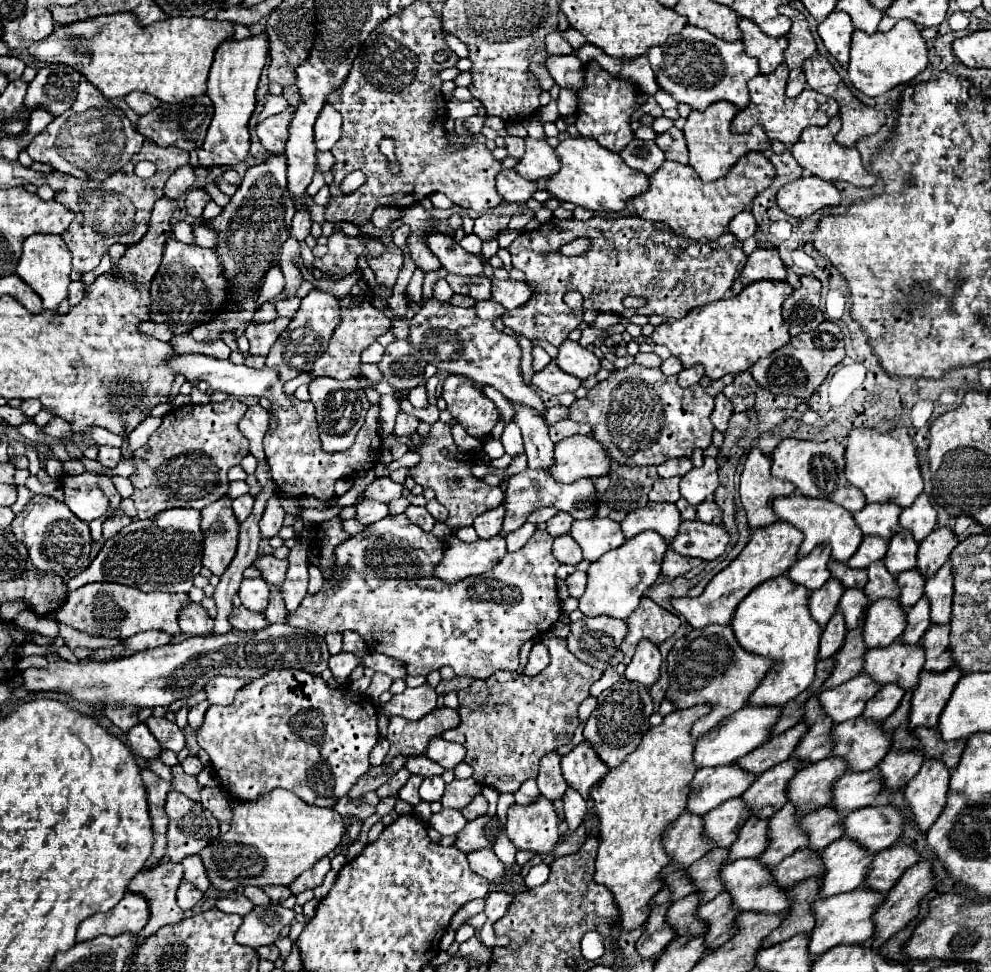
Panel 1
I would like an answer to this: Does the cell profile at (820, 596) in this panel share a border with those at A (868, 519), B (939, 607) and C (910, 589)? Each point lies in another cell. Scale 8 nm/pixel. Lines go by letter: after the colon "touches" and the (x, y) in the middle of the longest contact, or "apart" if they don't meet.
A: apart
B: apart
C: apart

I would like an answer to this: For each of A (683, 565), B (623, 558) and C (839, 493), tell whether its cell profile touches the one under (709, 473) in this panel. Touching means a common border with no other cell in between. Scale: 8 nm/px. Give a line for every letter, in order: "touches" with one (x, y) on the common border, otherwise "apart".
A: apart
B: apart
C: apart

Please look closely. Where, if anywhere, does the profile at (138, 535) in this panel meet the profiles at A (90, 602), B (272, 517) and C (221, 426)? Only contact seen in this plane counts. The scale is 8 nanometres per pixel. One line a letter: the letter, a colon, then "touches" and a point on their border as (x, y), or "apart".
A: touches (128, 586)
B: apart
C: touches (171, 508)

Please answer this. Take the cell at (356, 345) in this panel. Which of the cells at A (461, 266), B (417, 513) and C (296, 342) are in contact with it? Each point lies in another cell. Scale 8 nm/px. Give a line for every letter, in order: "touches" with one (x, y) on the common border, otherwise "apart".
A: apart
B: apart
C: touches (327, 346)

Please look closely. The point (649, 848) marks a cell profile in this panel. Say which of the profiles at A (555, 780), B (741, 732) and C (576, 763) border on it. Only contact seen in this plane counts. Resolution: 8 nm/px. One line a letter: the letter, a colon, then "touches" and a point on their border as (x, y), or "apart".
A: apart
B: touches (692, 755)
C: touches (599, 784)

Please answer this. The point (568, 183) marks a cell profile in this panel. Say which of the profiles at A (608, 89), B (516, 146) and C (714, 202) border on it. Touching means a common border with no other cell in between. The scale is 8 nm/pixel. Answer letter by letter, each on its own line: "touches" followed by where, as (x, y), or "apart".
A: touches (600, 145)
B: apart
C: touches (644, 191)

